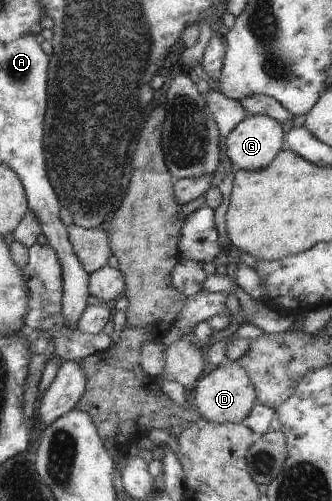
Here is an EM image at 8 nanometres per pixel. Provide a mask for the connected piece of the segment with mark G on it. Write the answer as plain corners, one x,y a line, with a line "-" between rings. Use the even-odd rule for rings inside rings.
247,116
229,136
228,154
240,169
264,170
284,151
286,139
286,128
276,118

